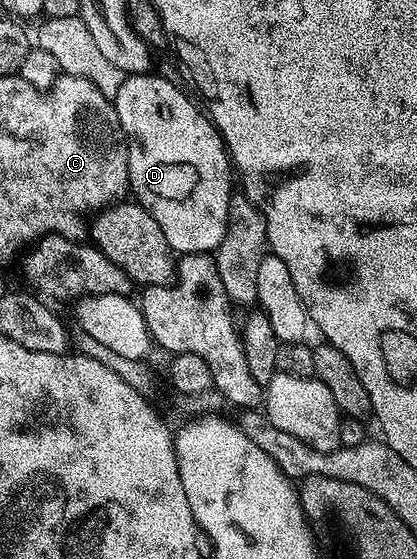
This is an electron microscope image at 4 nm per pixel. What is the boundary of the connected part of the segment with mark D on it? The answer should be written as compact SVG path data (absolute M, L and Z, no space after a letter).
M157 72L131 74L124 78L120 90L116 92L112 101L116 108L116 116L122 125L122 131L133 139L133 141L129 143L130 151L128 152L129 193L132 195L133 201L143 206L145 210L148 210L152 216L152 220L156 220L156 224L160 224L160 232L164 232L164 240L168 240L171 251L177 252L179 255L205 254L207 252L214 252L224 238L225 228L228 224L229 200L232 195L232 189L230 189L232 163L229 154L226 153L226 146L222 143L220 132L214 127L214 123L210 121L210 115L203 112L200 109L199 103L197 101L194 103L182 90L184 89L181 85L169 83L168 80L162 78Z

